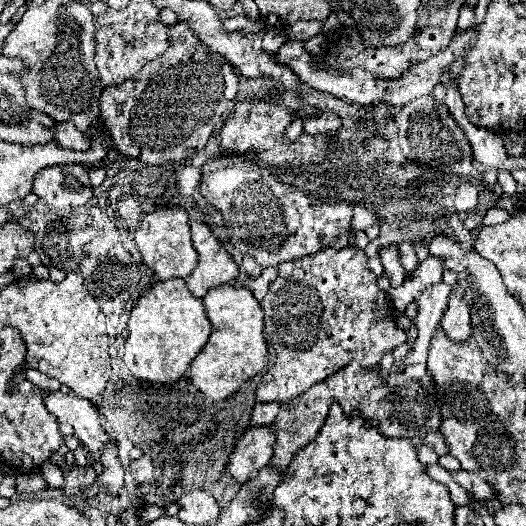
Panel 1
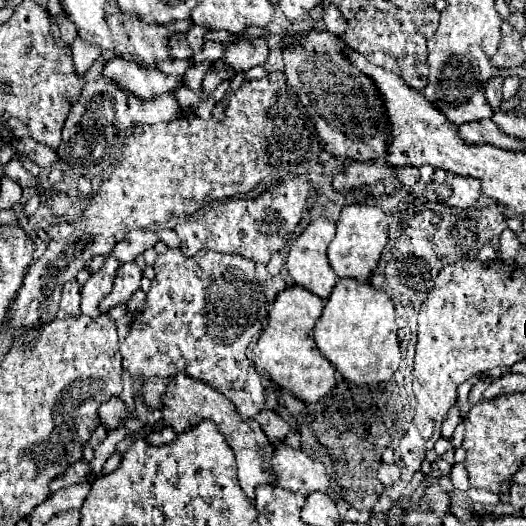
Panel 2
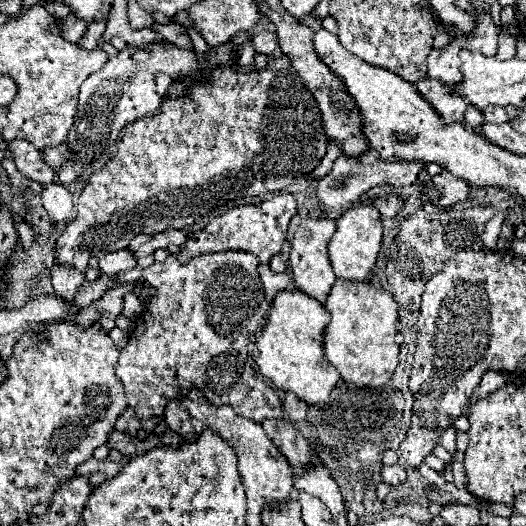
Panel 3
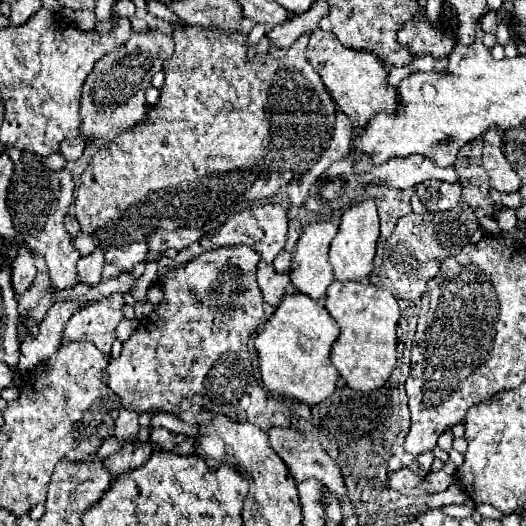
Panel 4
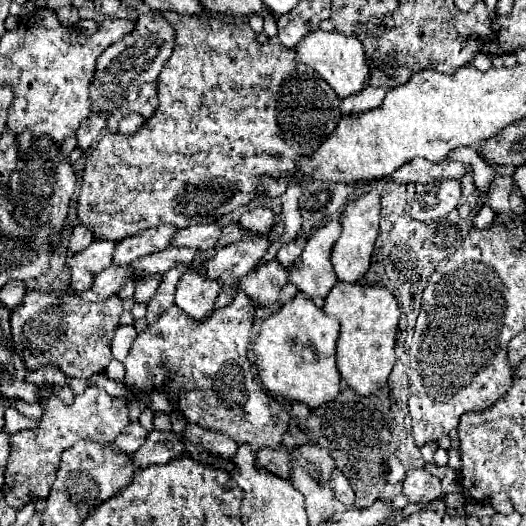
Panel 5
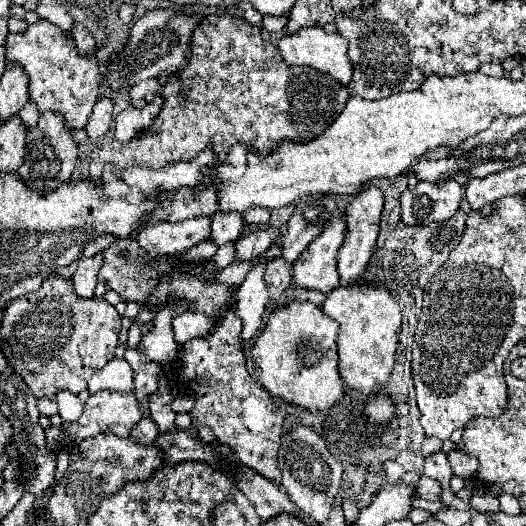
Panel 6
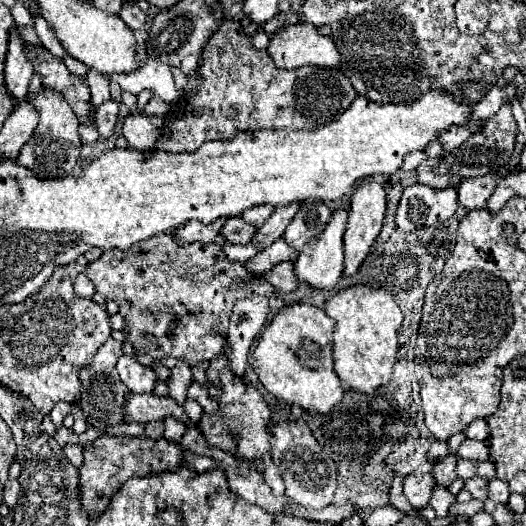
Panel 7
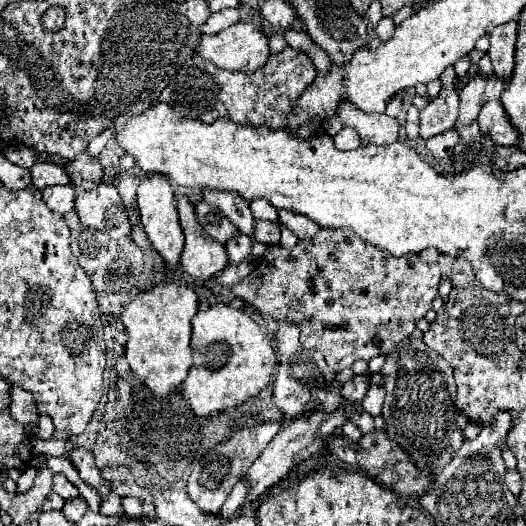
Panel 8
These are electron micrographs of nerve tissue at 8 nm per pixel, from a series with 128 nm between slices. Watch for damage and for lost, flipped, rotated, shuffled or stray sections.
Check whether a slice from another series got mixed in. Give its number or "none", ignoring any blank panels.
none

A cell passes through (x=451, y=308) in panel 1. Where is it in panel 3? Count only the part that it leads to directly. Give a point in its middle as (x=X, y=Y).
(x=66, y=281)

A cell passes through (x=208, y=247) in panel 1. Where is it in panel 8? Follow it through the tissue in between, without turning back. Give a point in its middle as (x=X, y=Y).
(x=202, y=259)

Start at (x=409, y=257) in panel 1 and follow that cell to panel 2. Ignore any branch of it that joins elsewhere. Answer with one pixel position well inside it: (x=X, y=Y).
(x=137, y=242)

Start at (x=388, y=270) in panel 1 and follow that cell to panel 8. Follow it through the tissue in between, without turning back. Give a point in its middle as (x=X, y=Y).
(x=474, y=332)

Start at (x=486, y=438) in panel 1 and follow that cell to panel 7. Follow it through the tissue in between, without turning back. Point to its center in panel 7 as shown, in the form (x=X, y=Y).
(x=141, y=407)

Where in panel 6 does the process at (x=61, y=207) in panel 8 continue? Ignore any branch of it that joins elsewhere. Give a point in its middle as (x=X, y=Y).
(x=517, y=181)

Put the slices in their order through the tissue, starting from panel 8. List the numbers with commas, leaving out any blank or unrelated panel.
8, 7, 6, 5, 4, 3, 2, 1

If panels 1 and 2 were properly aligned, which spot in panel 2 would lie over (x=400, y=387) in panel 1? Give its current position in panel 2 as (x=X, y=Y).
(x=125, y=387)

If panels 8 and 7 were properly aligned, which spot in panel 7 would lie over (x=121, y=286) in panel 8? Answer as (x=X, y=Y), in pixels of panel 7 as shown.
(x=404, y=286)

